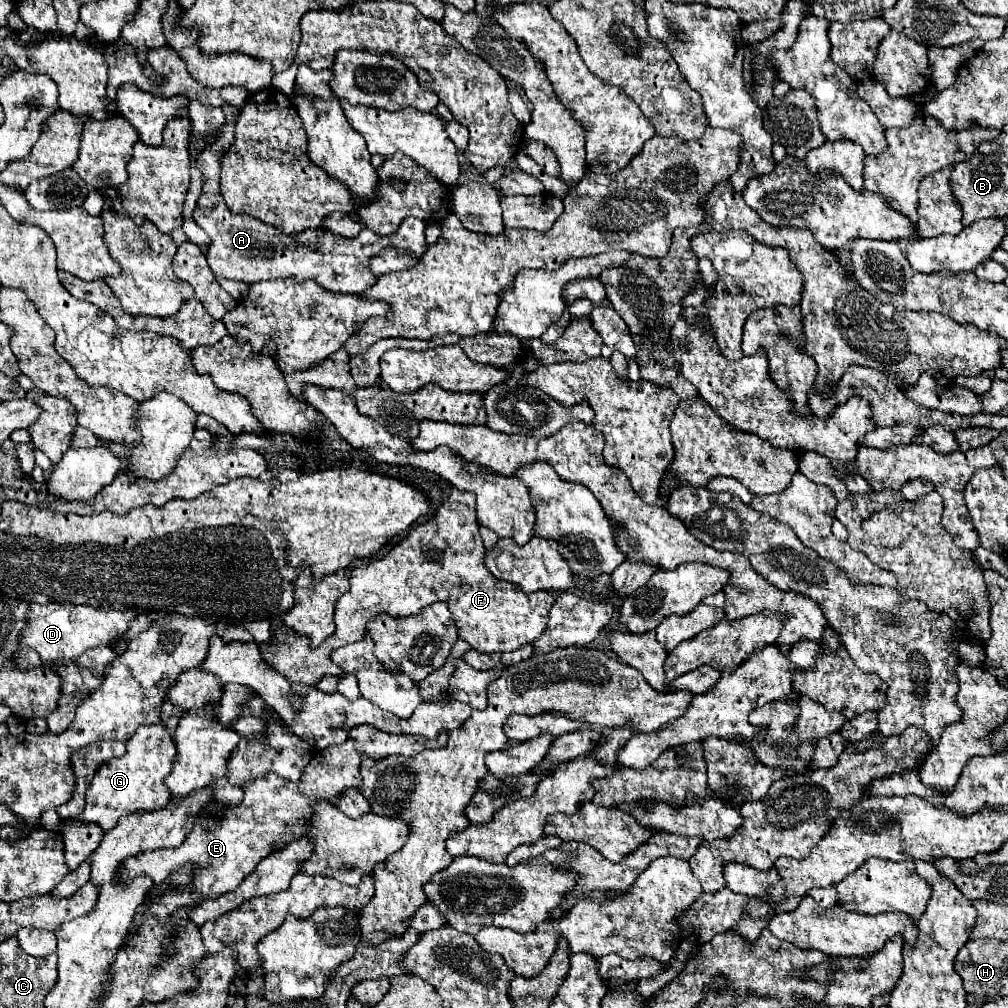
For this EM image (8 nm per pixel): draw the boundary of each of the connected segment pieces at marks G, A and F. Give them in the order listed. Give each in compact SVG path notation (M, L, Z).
M165 723L139 727L139 731L135 731L135 735L125 743L125 747L127 747L127 753L123 757L109 759L107 763L103 763L103 767L99 767L85 795L85 801L87 801L85 811L75 819L93 821L101 825L103 831L109 831L111 827L115 827L119 817L131 811L137 811L137 809L155 811L165 807L171 801L171 791L167 791L167 785L163 785L163 779L171 773L171 765L175 759L175 743Z
M235 121L223 127L223 135L211 147L205 147L199 153L199 169L203 171L203 191L199 195L199 203L195 209L195 223L211 237L207 263L217 277L237 279L243 283L257 283L261 279L275 279L275 277L297 277L315 279L321 287L337 291L337 293L361 293L369 289L377 277L369 271L369 257L377 255L381 249L393 245L397 249L411 251L413 255L421 255L425 245L425 223L421 219L405 219L399 225L395 235L377 235L371 229L363 227L361 233L353 239L339 237L323 227L307 229L301 235L283 235L277 227L269 227L261 219L249 215L235 215L227 211L223 203L223 195L219 189L219 153L233 143L233 127Z
M439 481L439 487L443 489L443 503L433 517L421 525L413 525L407 535L391 545L381 557L371 557L351 571L351 587L335 605L337 629L319 649L311 649L308 637L297 635L289 627L279 627L269 645L259 645L263 659L271 667L289 681L305 685L315 685L325 675L343 675L341 669L331 663L331 651L359 641L375 615L387 613L393 617L409 617L435 601L449 603L459 637L475 651L505 653L539 639L547 627L547 613L555 603L555 597L549 591L525 595L513 583L497 581L483 563L485 547L475 515L475 495L459 491L445 481Z

